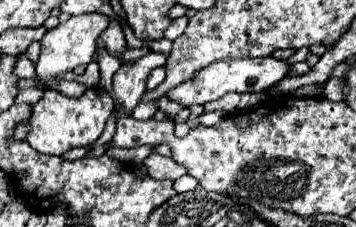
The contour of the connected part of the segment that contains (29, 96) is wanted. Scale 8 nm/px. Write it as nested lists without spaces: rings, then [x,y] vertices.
[[[28,88],[28,90],[20,90],[20,92],[18,92],[16,102],[18,102],[18,104],[26,102],[26,104],[32,106],[32,104],[36,104],[40,98],[42,98],[42,92],[38,92],[38,90],[34,90],[34,88]]]

